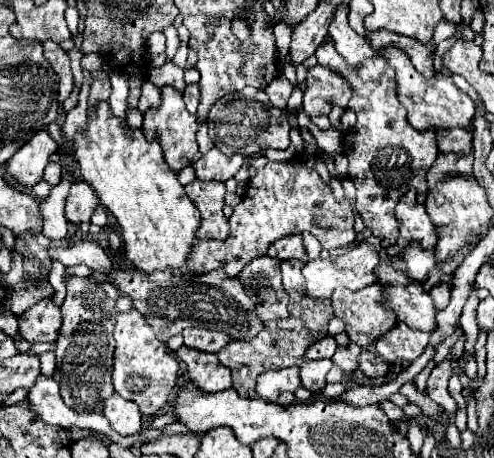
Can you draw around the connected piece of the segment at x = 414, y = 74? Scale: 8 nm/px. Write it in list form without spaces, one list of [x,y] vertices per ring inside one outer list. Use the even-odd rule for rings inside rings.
[[[388,47],[380,53],[384,59],[388,59],[390,67],[396,71],[396,83],[398,83],[398,99],[408,109],[408,121],[416,131],[426,131],[430,127],[434,129],[470,129],[472,117],[474,117],[474,103],[472,99],[460,91],[452,77],[424,77],[420,75],[414,65],[410,63],[408,55],[396,47]]]

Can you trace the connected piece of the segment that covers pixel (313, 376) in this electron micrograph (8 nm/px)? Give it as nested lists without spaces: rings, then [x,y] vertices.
[[[320,359],[320,361],[304,361],[302,369],[300,369],[300,377],[302,377],[302,387],[312,391],[312,393],[320,393],[326,387],[326,375],[332,367],[330,359]]]

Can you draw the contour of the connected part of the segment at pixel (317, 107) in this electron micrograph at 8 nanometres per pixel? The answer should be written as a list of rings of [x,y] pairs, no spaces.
[[[312,67],[306,77],[308,89],[304,93],[304,111],[314,117],[314,115],[328,115],[332,107],[348,107],[348,101],[352,97],[352,89],[348,83],[332,73],[326,67]]]

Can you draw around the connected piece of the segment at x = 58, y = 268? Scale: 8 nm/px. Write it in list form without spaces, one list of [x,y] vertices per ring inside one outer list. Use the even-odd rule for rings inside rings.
[[[54,261],[52,263],[52,269],[50,269],[50,285],[56,289],[56,303],[58,303],[58,307],[64,303],[64,297],[66,297],[66,283],[64,283],[64,269],[66,267],[62,267],[62,263],[58,263],[58,261]]]

